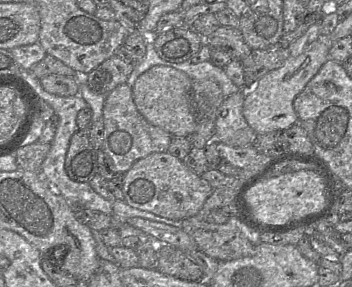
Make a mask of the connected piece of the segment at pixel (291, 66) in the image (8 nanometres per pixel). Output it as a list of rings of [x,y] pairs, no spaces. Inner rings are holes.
[[[320,38],[311,43],[299,56],[287,58],[281,67],[268,72],[245,91],[242,113],[256,134],[284,131],[298,123],[294,99],[329,59],[329,49],[330,43]]]

